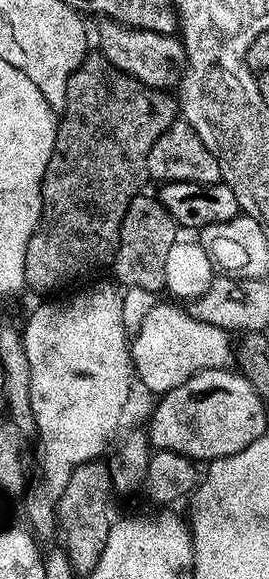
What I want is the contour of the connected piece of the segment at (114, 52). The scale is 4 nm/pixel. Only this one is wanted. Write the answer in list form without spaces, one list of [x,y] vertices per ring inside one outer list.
[[[108,19],[100,20],[98,23],[100,24],[98,52],[106,61],[113,63],[115,69],[154,89],[167,91],[178,86],[179,78],[187,67],[187,56],[183,50],[182,40],[178,36],[131,29],[127,25],[122,25],[120,21]]]

